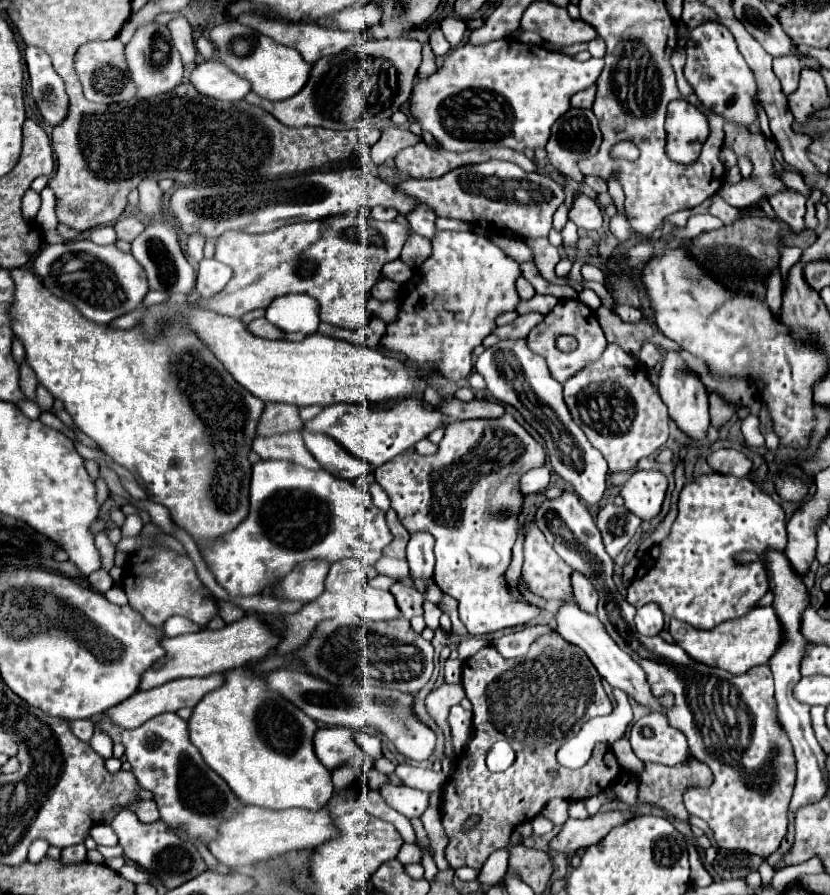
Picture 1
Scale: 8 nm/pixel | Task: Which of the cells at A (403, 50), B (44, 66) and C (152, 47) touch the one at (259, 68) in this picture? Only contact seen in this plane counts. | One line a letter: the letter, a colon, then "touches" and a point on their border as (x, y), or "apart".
A: touches (287, 98)
B: apart
C: apart

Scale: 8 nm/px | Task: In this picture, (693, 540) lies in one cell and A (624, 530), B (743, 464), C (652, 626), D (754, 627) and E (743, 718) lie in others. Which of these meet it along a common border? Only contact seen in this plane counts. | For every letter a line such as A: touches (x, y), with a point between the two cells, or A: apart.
A: apart
B: touches (731, 475)
C: touches (657, 605)
D: touches (712, 627)
E: touches (629, 602)

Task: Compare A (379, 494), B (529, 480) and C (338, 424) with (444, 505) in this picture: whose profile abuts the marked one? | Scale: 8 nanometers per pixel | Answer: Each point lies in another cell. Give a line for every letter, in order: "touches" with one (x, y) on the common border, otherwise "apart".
A: touches (385, 493)
B: touches (524, 473)
C: touches (393, 458)

